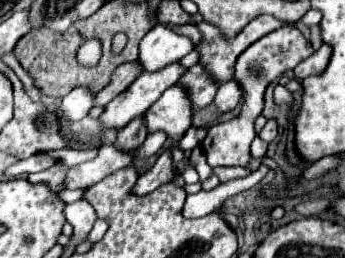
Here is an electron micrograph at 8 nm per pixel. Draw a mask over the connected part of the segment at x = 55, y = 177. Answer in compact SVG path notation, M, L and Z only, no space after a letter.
M53 164L51 168L47 168L47 170L39 172L39 174L29 174L27 180L33 182L33 184L37 184L37 182L47 182L51 188L57 190L57 188L61 188L61 184L63 184L63 180L65 180L65 174L67 174L67 168L65 168L65 166Z

